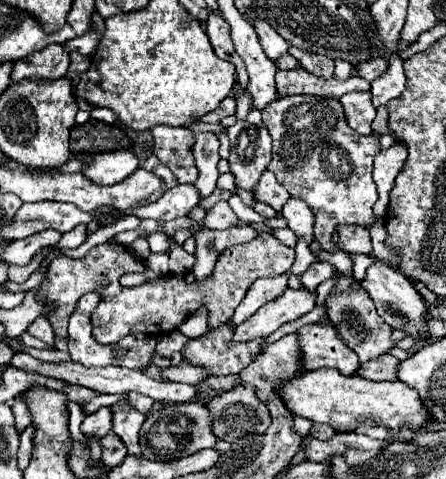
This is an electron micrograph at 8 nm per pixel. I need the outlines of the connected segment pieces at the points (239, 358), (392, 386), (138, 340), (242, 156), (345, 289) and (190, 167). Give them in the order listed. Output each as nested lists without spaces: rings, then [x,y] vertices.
[[[230,323],[210,329],[206,335],[190,341],[182,355],[196,365],[204,365],[212,375],[232,375],[248,367],[260,353],[264,339],[254,339],[248,343],[232,341],[234,329]]]
[[[316,369],[298,371],[294,379],[278,381],[274,389],[290,413],[310,419],[314,423],[326,423],[334,431],[368,435],[372,439],[386,439],[390,435],[396,435],[400,425],[404,423],[408,423],[414,431],[430,423],[430,415],[424,409],[416,391],[400,381],[376,383],[358,375],[340,375],[336,369]]]
[[[90,292],[83,295],[76,306],[74,313],[68,321],[68,351],[70,359],[82,363],[84,367],[108,367],[108,365],[120,365],[120,367],[130,367],[130,369],[140,369],[150,363],[150,357],[156,347],[156,337],[146,335],[146,333],[134,333],[130,337],[120,339],[114,345],[100,345],[92,336],[92,323],[90,316],[102,300],[102,296],[97,292]]]
[[[250,111],[244,119],[226,129],[230,139],[230,173],[236,179],[238,189],[250,191],[260,181],[270,163],[270,135],[262,123],[260,111]]]
[[[334,271],[332,277],[336,279],[336,285],[330,291],[324,307],[326,307],[326,317],[338,329],[338,337],[342,337],[344,345],[348,345],[360,357],[360,363],[366,363],[376,359],[378,355],[384,355],[388,349],[394,347],[394,341],[390,339],[392,327],[376,313],[372,299],[360,285],[356,285],[354,277],[344,277],[338,271]]]
[[[158,125],[152,129],[154,135],[154,153],[162,159],[178,183],[194,183],[198,177],[198,169],[192,157],[192,145],[196,143],[194,133],[186,127],[166,127]]]

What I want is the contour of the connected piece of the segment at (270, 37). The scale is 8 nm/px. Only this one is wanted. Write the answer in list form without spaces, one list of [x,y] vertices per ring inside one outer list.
[[[250,13],[248,17],[248,23],[252,23],[252,27],[256,29],[256,35],[258,35],[258,41],[264,49],[264,53],[276,61],[278,57],[286,55],[286,41],[266,23],[266,21],[260,21],[260,17],[256,17],[256,13]]]

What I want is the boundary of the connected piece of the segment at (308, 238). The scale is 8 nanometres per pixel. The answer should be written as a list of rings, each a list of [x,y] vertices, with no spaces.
[[[290,197],[282,209],[282,215],[288,221],[288,229],[292,229],[296,237],[304,239],[308,245],[314,241],[314,213],[304,201]]]

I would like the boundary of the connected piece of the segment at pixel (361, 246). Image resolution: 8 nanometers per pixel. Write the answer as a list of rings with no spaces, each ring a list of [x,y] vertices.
[[[340,225],[340,229],[336,229],[336,233],[338,233],[338,247],[342,251],[364,253],[364,255],[372,253],[368,229],[360,227],[360,225]]]

